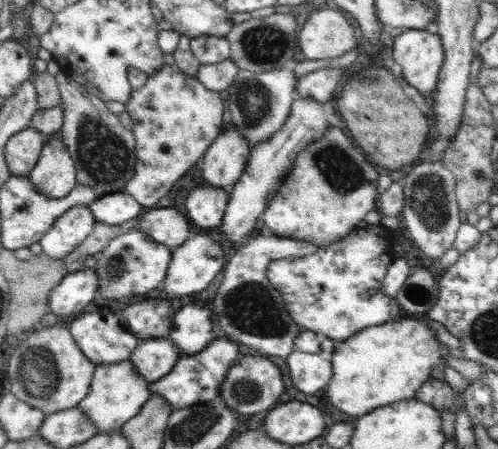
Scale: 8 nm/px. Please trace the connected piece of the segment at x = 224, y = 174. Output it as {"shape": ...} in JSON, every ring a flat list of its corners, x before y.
{"shape":[[231,124,231,127,222,129,222,133,207,149,198,168,203,171,203,179,209,186,217,187,217,189,230,189,244,173,249,157,250,148,246,139,241,138,237,129]]}

